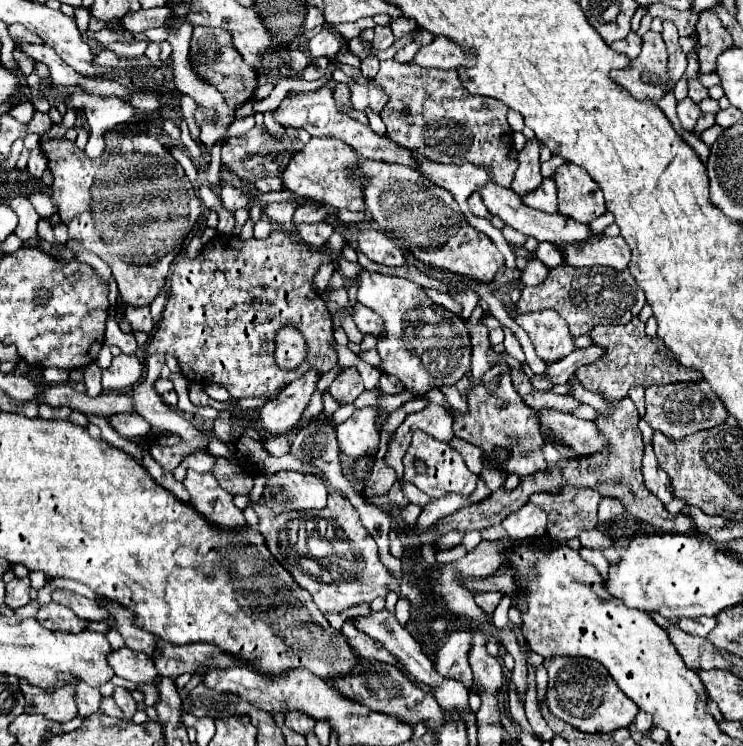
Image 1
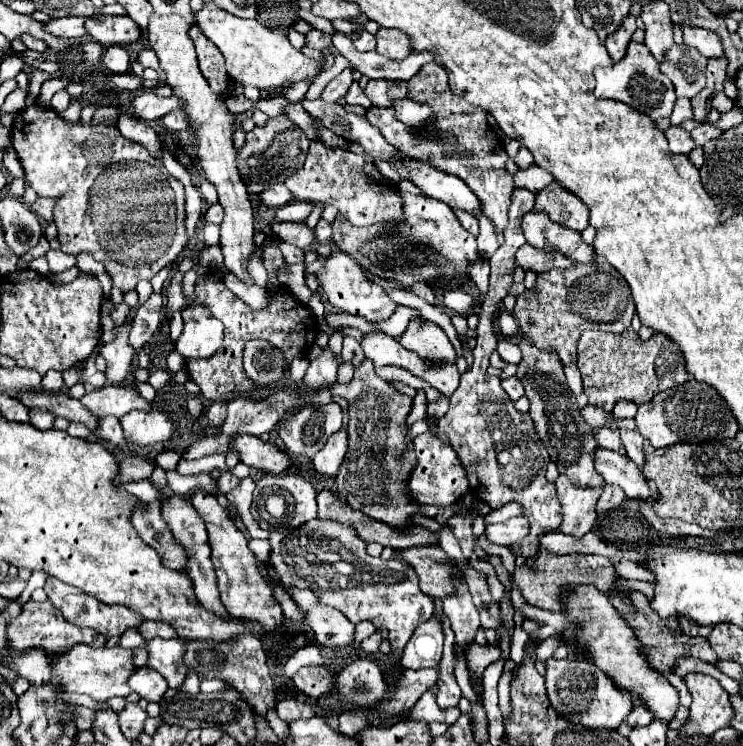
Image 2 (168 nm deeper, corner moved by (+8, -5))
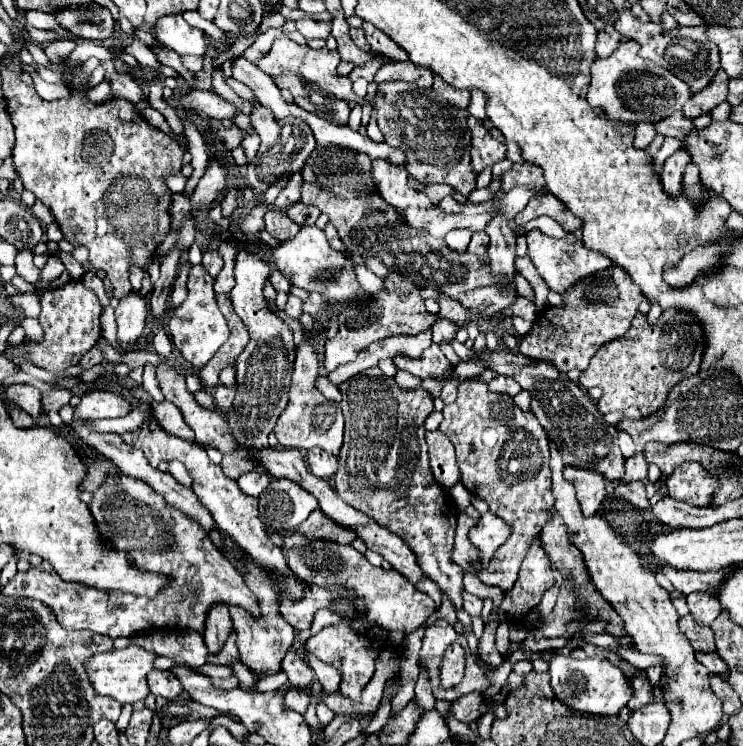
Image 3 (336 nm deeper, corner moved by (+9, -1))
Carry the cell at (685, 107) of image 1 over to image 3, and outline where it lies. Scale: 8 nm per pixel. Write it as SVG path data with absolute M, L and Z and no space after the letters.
M678 150L664 164L660 182L662 182L664 192L672 198L680 196L680 192L682 192L682 178L684 178L684 168L686 168L688 160L690 160L690 154L686 150Z

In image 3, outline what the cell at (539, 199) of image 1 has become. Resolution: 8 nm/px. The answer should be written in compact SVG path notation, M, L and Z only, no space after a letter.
M530 230L528 232L528 256L532 258L538 274L544 278L548 288L558 294L564 294L564 292L568 292L568 288L574 288L576 284L580 284L580 280L592 278L598 272L614 266L612 260L608 260L608 256L604 256L600 252L592 252L574 234L568 234L562 240L556 240L556 238L544 236L538 230Z

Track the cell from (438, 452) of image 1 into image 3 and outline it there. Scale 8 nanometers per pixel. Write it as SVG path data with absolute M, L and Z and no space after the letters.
M440 430L426 432L426 442L428 442L428 450L430 450L432 474L442 488L450 490L456 482L460 482L460 472L456 466L452 442Z

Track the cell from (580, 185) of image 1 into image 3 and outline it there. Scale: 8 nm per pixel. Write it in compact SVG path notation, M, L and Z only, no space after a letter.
M546 194L542 198L536 198L536 200L530 200L530 204L520 212L516 214L516 226L524 226L528 224L530 220L538 218L538 216L550 216L554 218L566 232L576 232L582 222L580 218L576 218L564 204L560 204L560 200L556 200L552 194Z

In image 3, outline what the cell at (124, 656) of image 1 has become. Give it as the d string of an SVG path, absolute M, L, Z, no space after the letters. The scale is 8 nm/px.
M154 670L148 674L148 686L154 696L164 696L168 700L184 692L180 680L172 672L162 672L162 670Z

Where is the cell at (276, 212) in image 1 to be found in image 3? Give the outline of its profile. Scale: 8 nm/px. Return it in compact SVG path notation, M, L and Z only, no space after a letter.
M298 202L298 204L290 206L286 214L290 216L290 220L294 220L300 226L314 226L320 216L320 210L316 206L306 206L306 204Z

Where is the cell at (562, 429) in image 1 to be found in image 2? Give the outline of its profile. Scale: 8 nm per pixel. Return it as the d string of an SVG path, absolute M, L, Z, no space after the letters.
M601 446L593 450L593 458L595 458L595 470L603 476L603 480L607 484L621 486L627 498L633 496L643 501L646 501L649 496L657 498L657 494L651 494L645 476L639 474L639 468L629 458Z

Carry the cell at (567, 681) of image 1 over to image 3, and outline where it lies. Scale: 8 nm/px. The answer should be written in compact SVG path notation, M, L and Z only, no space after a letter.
M554 656L550 660L550 676L556 698L562 704L588 714L616 716L632 696L632 686L624 672L602 656L592 656L584 660L576 660L572 656Z

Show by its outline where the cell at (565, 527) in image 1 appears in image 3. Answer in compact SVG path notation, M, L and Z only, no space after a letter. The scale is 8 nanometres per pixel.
M566 466L564 478L574 484L578 502L582 506L582 514L584 516L596 514L598 506L606 498L606 478L594 470L584 470L576 466Z

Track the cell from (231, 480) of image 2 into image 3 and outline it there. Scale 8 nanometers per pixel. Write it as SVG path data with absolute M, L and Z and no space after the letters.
M256 468L256 470L252 470L252 472L242 474L242 476L238 478L238 486L240 486L240 490L246 492L248 496L258 498L258 496L264 492L264 488L268 488L270 480L272 480L272 478L268 476L268 472L266 472L264 468Z

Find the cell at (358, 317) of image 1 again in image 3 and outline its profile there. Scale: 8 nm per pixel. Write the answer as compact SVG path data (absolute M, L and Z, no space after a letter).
M432 344L416 360L410 360L406 356L396 356L394 362L400 370L406 370L406 372L418 376L418 378L438 378L450 368L450 362L446 360L446 356L442 354L438 344Z

